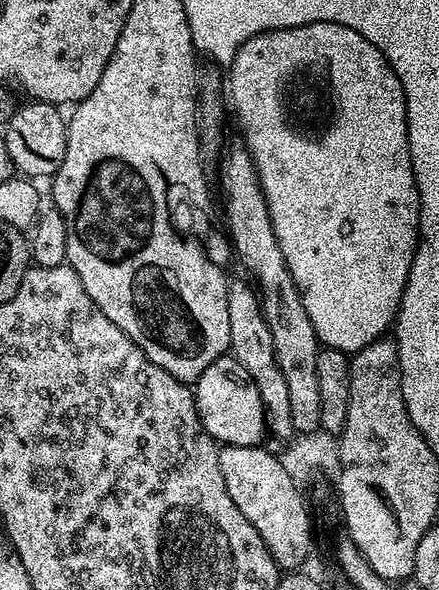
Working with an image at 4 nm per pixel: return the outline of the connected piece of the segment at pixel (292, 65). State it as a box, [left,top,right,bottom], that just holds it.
[227,22,421,354]

